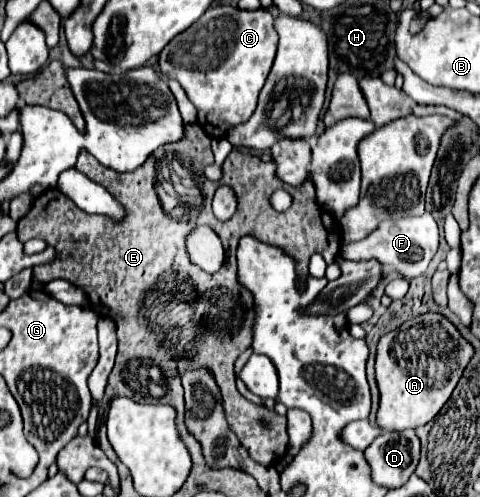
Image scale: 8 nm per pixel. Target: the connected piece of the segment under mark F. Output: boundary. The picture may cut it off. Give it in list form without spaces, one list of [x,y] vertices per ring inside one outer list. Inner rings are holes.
[[[425,213],[421,217],[405,217],[399,221],[385,219],[381,225],[363,241],[357,243],[347,243],[341,247],[341,255],[351,261],[363,261],[363,259],[377,259],[381,265],[387,265],[391,269],[397,269],[403,277],[413,279],[425,273],[429,261],[433,259],[435,251],[439,245],[439,233],[437,233],[437,223],[431,213]]]

